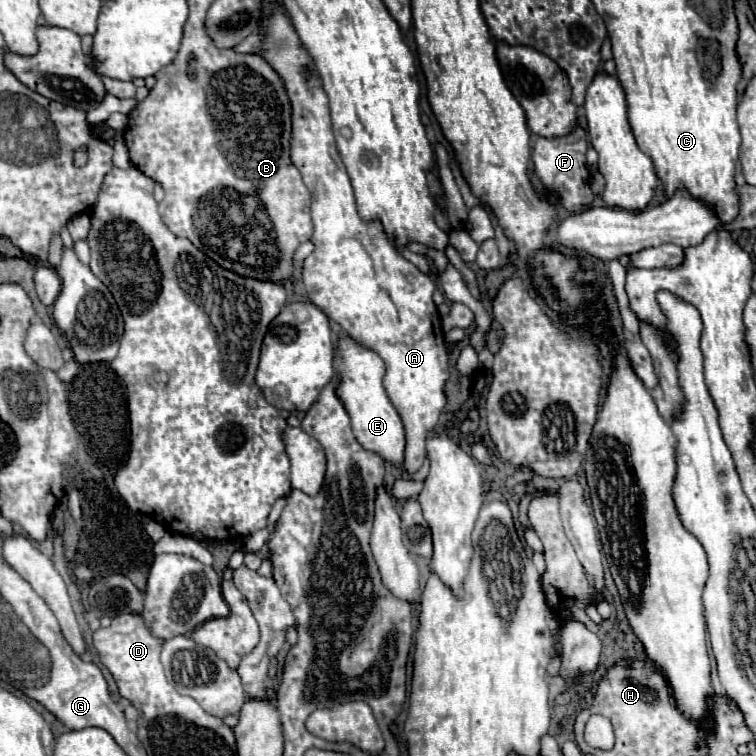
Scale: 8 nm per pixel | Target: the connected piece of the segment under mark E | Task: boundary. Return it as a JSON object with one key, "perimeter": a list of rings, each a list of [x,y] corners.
{"perimeter":[[[339,339],[339,357],[333,365],[341,379],[337,393],[351,417],[357,441],[365,449],[383,457],[387,463],[401,467],[405,461],[405,427],[381,383],[385,375],[383,359],[375,351],[355,343],[353,339]]]}

